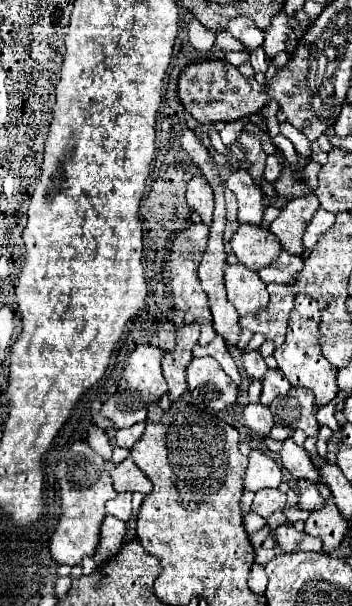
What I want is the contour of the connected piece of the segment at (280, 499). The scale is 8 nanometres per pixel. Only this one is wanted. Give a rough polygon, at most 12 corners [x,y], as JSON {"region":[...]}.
{"region":[[280,489],[256,493],[252,511],[270,517],[286,505]]}

